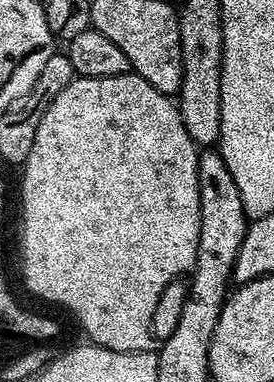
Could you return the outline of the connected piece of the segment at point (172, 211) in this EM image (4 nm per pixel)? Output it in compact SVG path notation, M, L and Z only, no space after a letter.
M134 72L108 78L75 79L59 91L57 100L47 106L37 124L37 136L33 140L33 152L21 167L23 173L23 282L39 298L64 306L79 321L86 336L97 346L119 353L141 353L152 349L151 324L159 297L174 278L188 273L195 265L197 244L201 232L199 215L199 155L194 140L185 132L185 124L179 115L179 107L168 95L157 92L149 80Z

